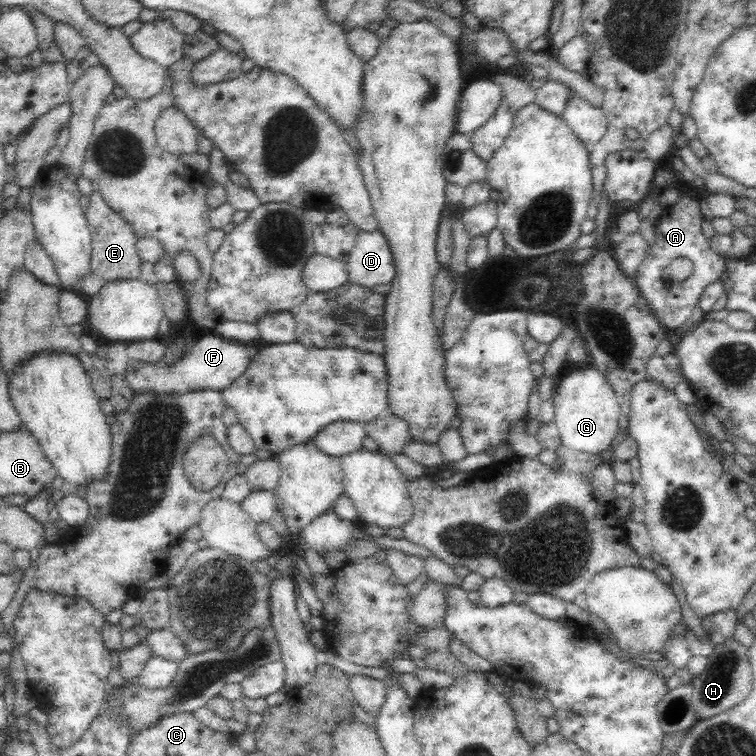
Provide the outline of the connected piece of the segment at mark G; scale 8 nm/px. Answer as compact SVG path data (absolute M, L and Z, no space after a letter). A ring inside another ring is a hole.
M593 366L584 370L574 370L564 376L553 395L555 418L562 445L568 449L598 455L607 451L618 434L620 404L615 391L604 375Z

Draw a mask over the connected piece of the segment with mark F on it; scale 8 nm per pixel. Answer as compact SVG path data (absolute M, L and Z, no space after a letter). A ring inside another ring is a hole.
M220 334L205 335L194 342L184 356L170 364L162 366L161 362L150 363L134 359L128 361L126 366L126 381L133 393L156 392L161 396L194 392L194 390L222 390L226 389L234 380L237 380L250 366L258 348L254 343L239 343L225 339Z

